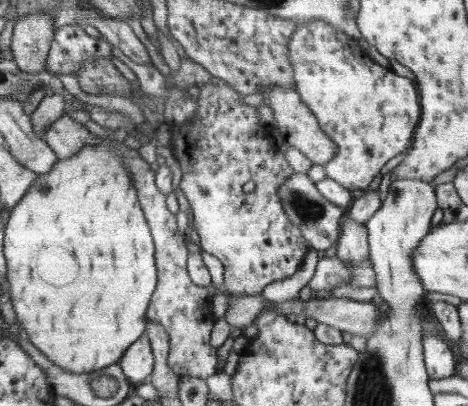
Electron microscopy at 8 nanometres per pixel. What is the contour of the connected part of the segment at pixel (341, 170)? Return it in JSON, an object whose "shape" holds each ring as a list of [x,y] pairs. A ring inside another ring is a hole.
{"shape":[[[325,21],[299,25],[289,41],[288,57],[293,65],[296,91],[300,92],[300,97],[312,112],[316,113],[322,129],[340,150],[329,164],[325,164],[326,177],[339,182],[349,191],[366,190],[373,180],[381,176],[381,170],[391,158],[409,150],[413,144],[422,115],[417,82],[397,76],[385,66],[379,66],[358,39],[339,32]]]}

